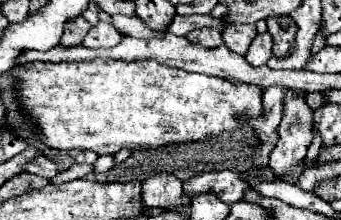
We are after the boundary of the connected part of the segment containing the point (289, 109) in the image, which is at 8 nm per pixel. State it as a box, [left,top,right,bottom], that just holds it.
[270,89,314,183]

